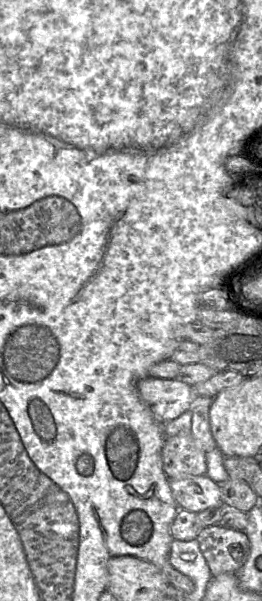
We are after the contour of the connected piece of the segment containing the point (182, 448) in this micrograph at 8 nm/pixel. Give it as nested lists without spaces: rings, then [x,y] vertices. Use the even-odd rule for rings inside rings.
[[[190,431],[165,437],[161,458],[169,480],[205,475],[207,471],[205,452],[195,444]]]

